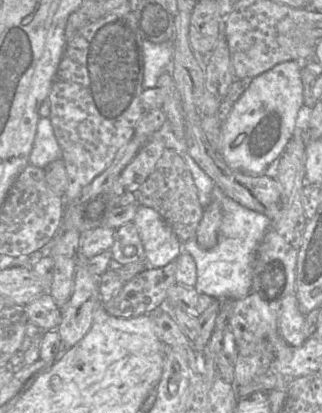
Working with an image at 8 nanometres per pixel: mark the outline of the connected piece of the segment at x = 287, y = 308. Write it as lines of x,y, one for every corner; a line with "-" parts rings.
296,295
285,297
278,314
277,326
280,335
292,349
302,346
306,341
304,322
305,316
298,309

